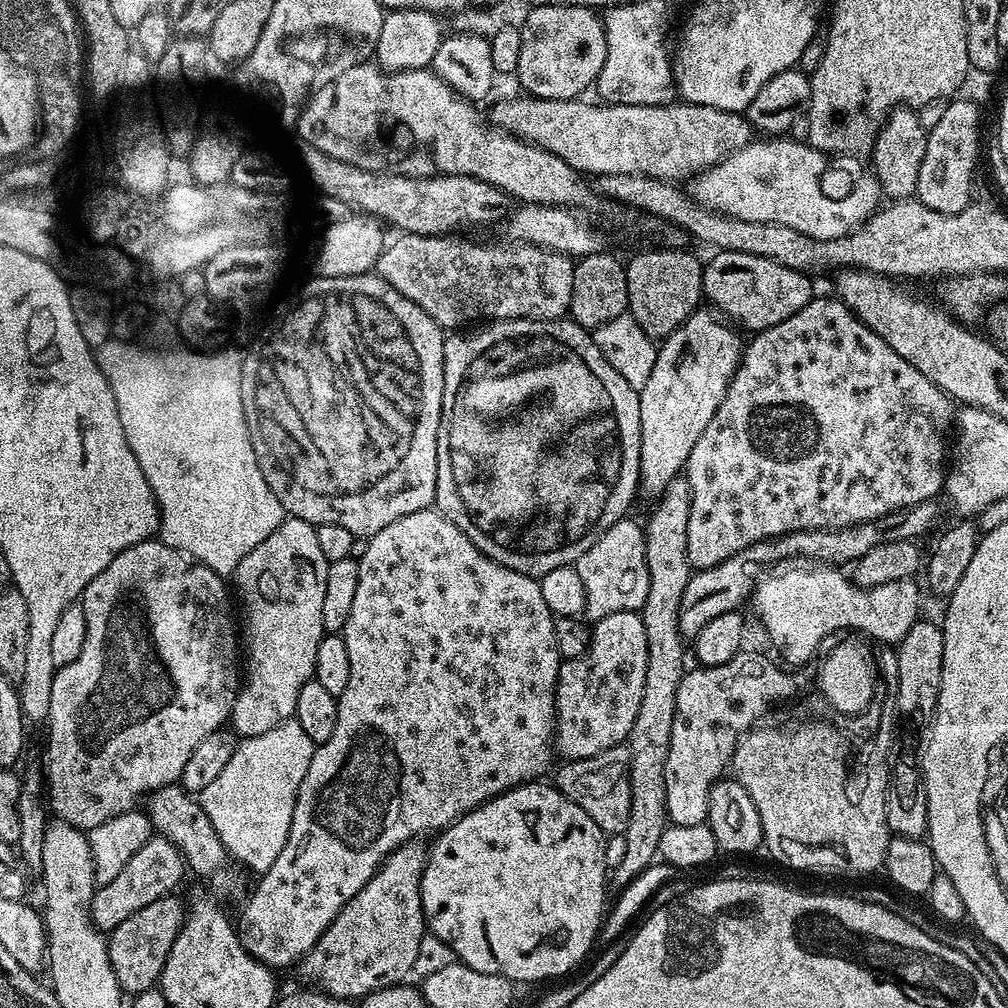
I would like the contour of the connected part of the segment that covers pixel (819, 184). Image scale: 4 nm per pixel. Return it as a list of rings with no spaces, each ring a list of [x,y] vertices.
[[[760,138],[751,144],[747,144],[744,148],[732,153],[725,160],[718,161],[714,166],[710,166],[705,172],[697,172],[695,176],[687,181],[686,191],[696,203],[704,208],[709,208],[711,212],[718,212],[721,216],[733,216],[734,218],[742,218],[746,222],[774,222],[775,224],[785,224],[794,230],[798,230],[802,234],[806,234],[815,240],[833,240],[834,238],[842,238],[846,234],[850,234],[860,225],[865,224],[878,211],[882,204],[882,193],[880,190],[880,181],[875,175],[859,176],[852,168],[835,168],[831,164],[829,153],[820,152],[817,148],[812,147],[807,142],[799,144],[796,140],[784,140],[788,138]]]

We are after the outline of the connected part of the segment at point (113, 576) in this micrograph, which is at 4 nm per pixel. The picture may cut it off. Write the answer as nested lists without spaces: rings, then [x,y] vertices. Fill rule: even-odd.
[[[153,538],[130,546],[98,574],[86,586],[82,603],[86,610],[86,642],[82,642],[82,654],[74,658],[66,666],[57,668],[56,677],[52,679],[50,690],[50,710],[46,721],[48,728],[48,768],[46,767],[46,800],[56,811],[55,815],[70,826],[81,830],[91,830],[94,826],[102,826],[112,816],[123,812],[133,811],[136,804],[152,795],[160,788],[177,783],[180,775],[186,770],[186,762],[190,754],[198,747],[202,738],[210,738],[214,730],[225,727],[232,715],[232,707],[236,701],[236,693],[242,683],[242,660],[236,657],[236,640],[238,644],[238,624],[232,621],[234,600],[230,595],[230,588],[226,585],[225,577],[210,570],[191,556],[185,556],[178,548],[170,547],[167,542]]]

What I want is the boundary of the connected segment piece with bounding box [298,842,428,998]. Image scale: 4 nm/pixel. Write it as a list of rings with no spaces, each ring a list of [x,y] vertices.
[[[409,842],[396,848],[384,859],[380,869],[373,874],[370,882],[342,906],[342,910],[330,922],[330,926],[318,938],[318,942],[299,961],[298,969],[309,980],[309,985],[319,986],[329,996],[341,998],[363,998],[380,988],[400,986],[409,975],[413,975],[418,958],[418,946],[426,934],[422,898],[420,897],[420,879],[424,873],[424,864],[428,861],[425,845]]]

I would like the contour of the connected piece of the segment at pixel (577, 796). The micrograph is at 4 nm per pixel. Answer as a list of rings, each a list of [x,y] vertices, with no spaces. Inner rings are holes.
[[[627,743],[618,746],[610,746],[610,750],[602,750],[602,754],[594,754],[590,758],[581,760],[570,760],[561,763],[561,768],[555,769],[556,780],[555,787],[560,789],[560,793],[574,806],[582,806],[594,822],[605,834],[622,834],[628,825],[630,818],[630,758],[632,752]]]

